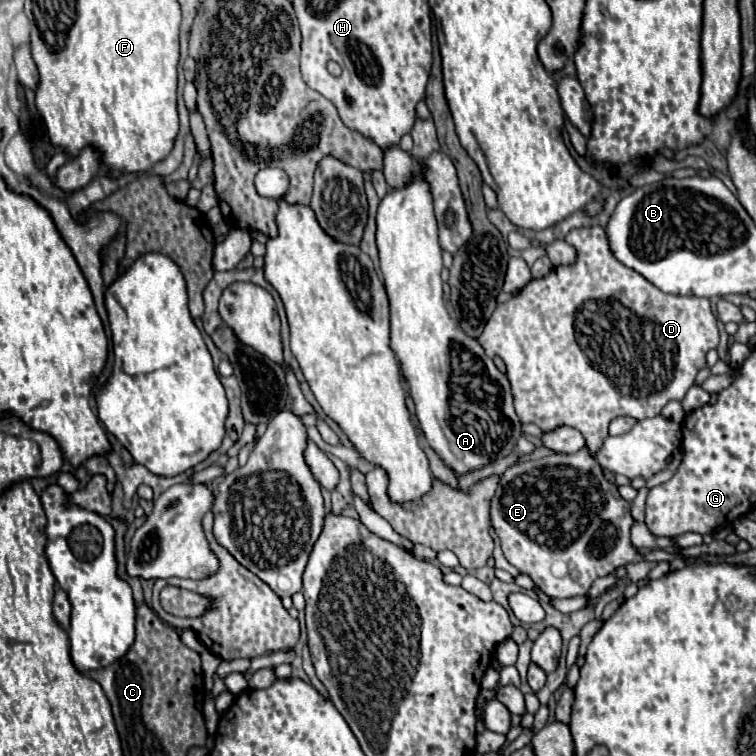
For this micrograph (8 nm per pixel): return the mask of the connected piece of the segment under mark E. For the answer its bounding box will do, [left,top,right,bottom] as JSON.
[491,448,643,598]

